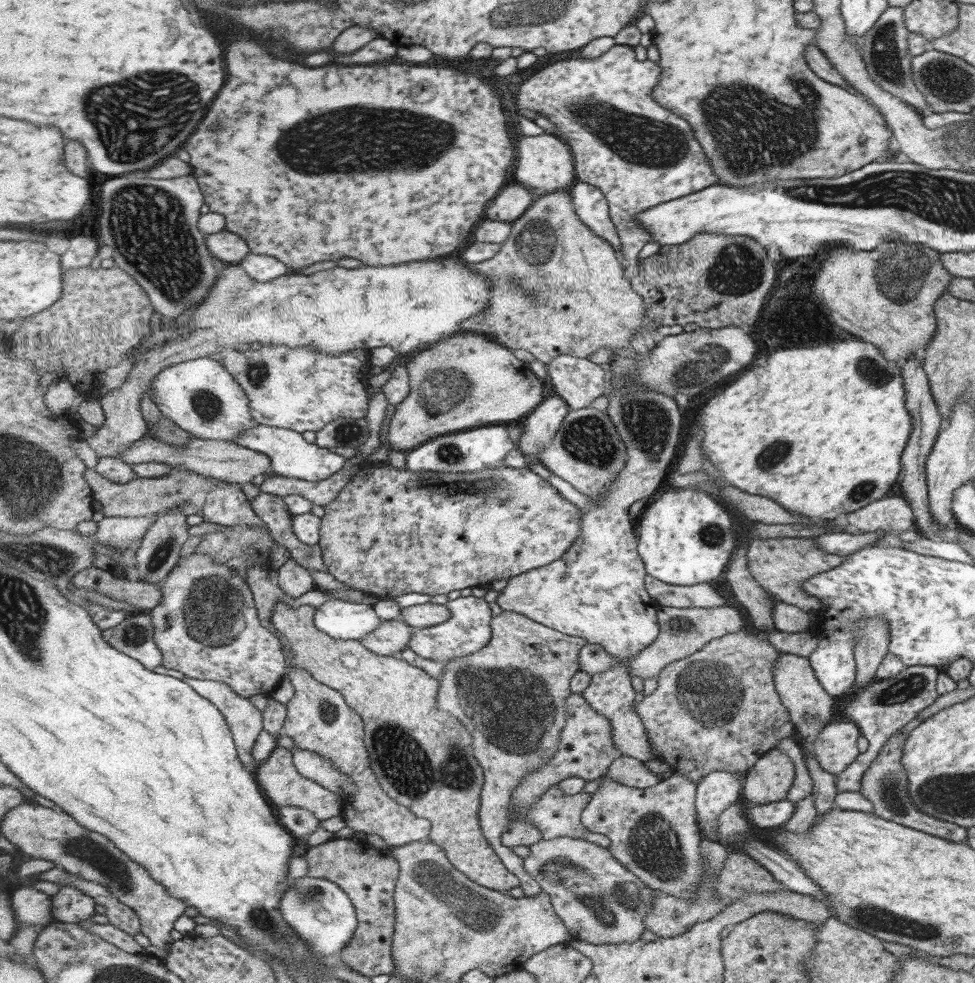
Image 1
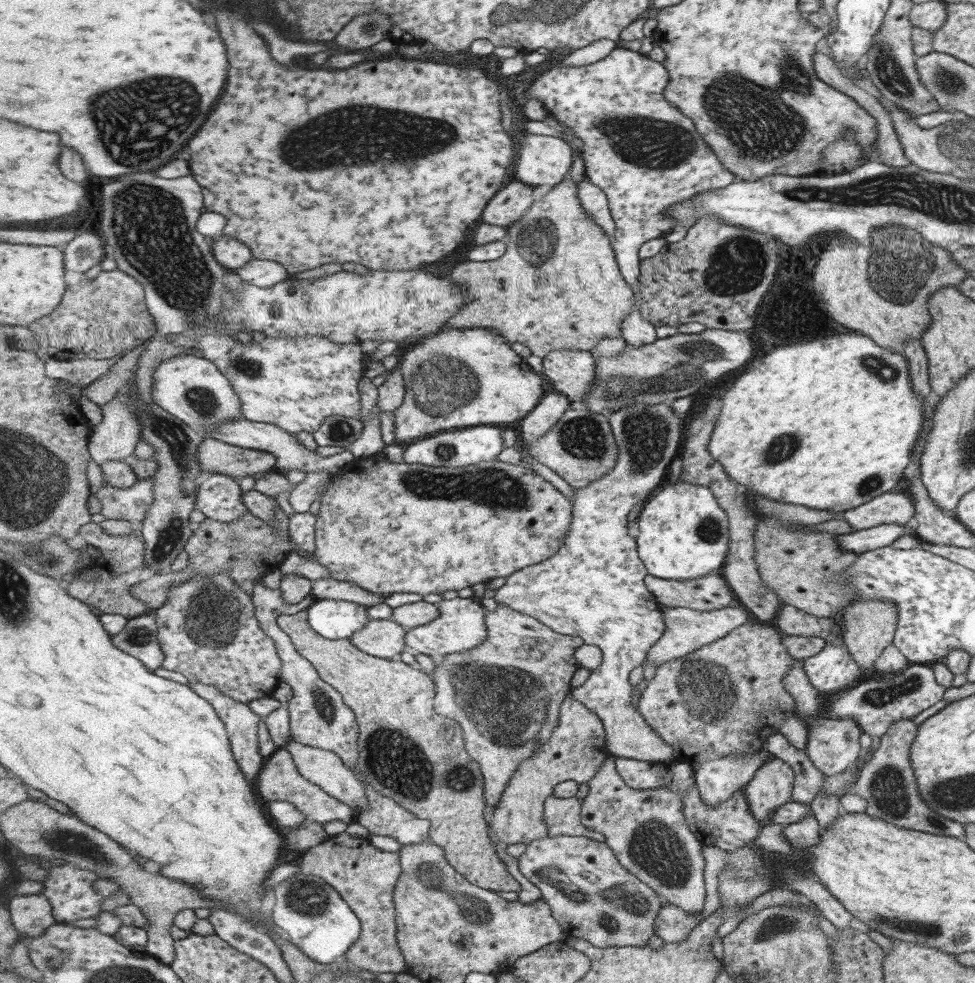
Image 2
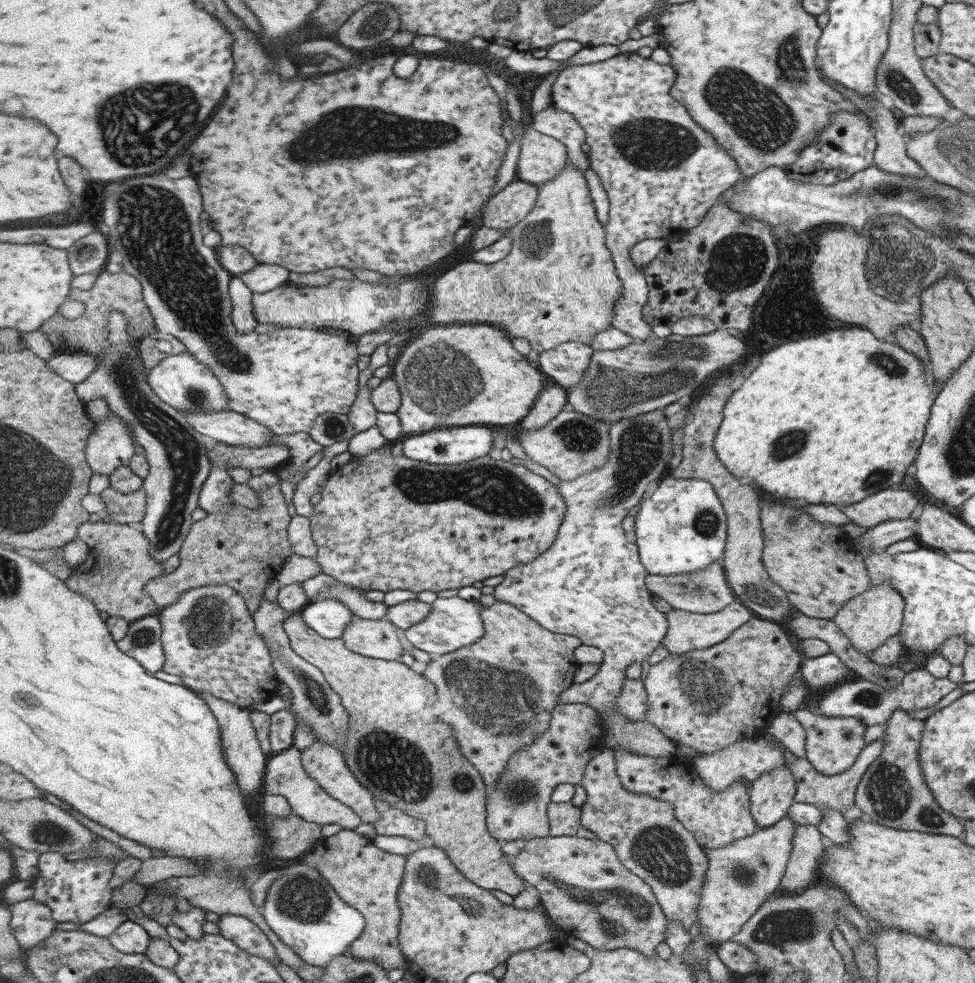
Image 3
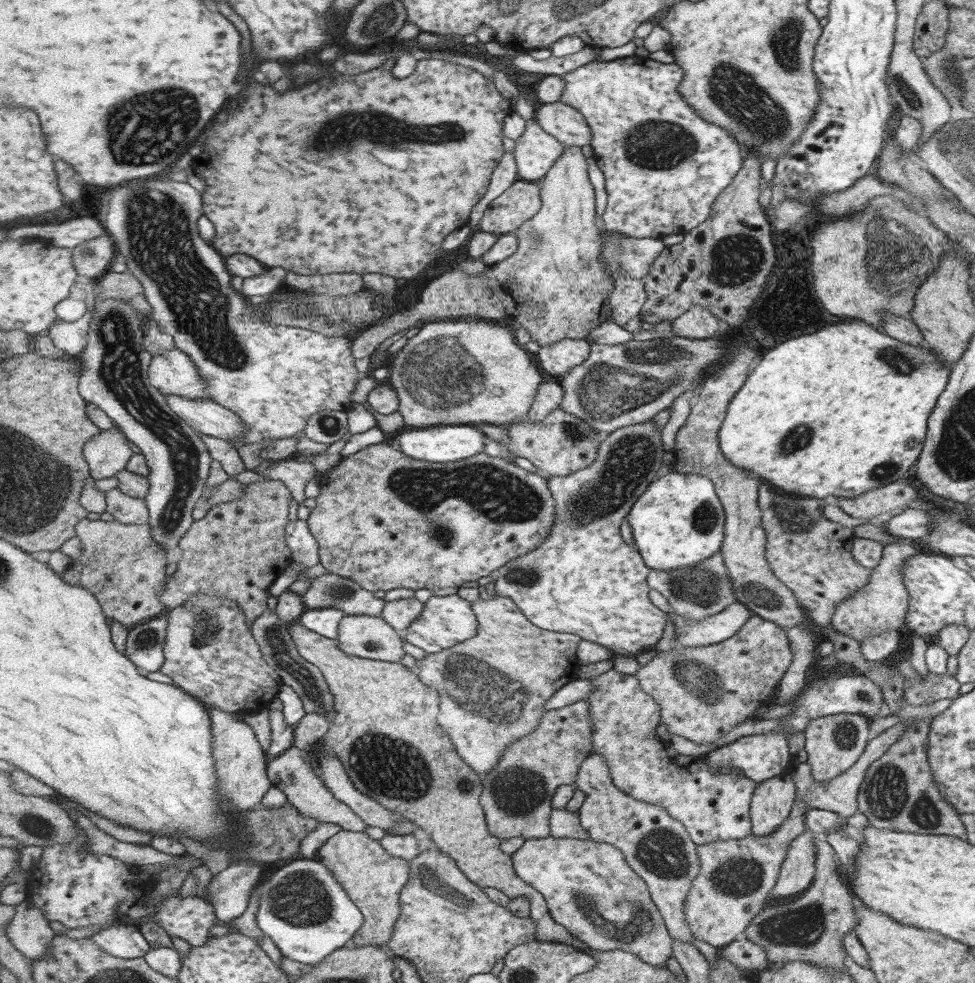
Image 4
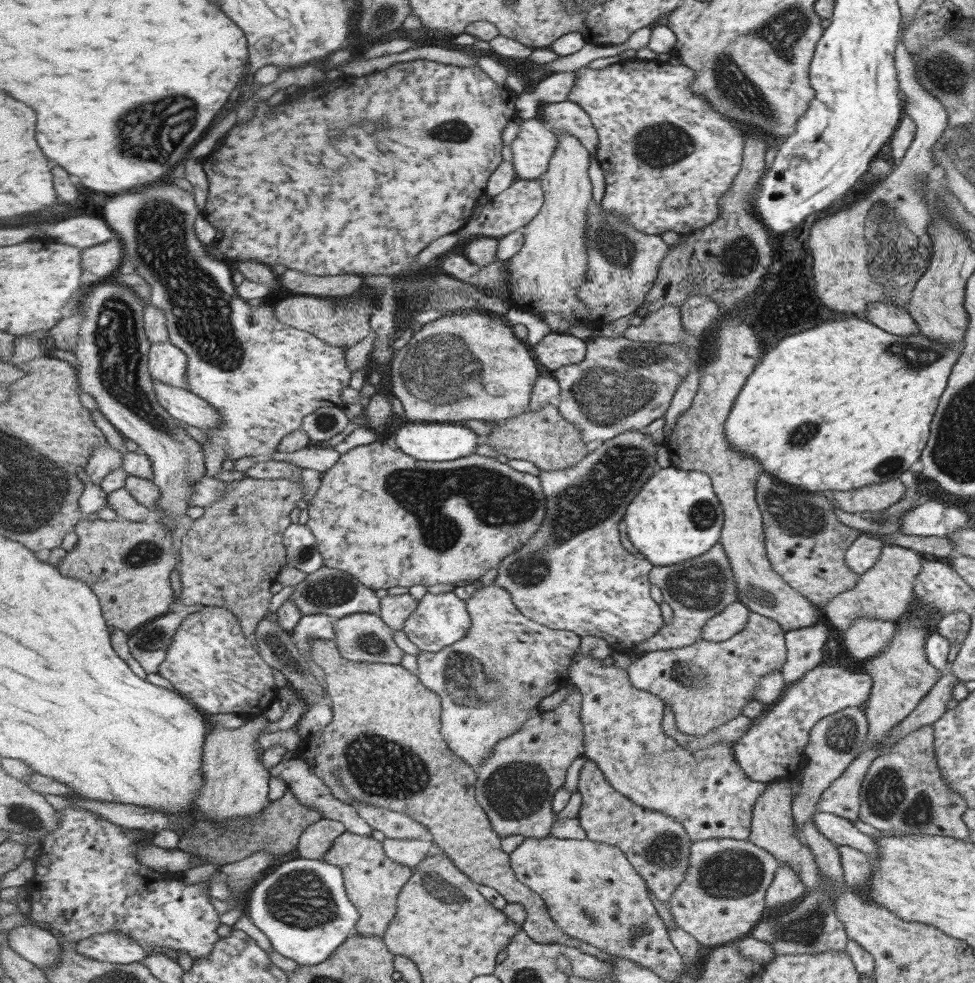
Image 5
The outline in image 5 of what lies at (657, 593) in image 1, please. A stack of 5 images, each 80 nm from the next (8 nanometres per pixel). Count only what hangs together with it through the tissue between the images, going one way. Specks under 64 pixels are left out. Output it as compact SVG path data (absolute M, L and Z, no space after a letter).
M721 542L709 552L671 566L655 566L650 574L651 583L658 587L664 602L673 610L672 621L646 642L639 644L631 653L635 656L657 650L671 650L695 644L700 638L703 627L730 604L738 601L738 582L730 557Z

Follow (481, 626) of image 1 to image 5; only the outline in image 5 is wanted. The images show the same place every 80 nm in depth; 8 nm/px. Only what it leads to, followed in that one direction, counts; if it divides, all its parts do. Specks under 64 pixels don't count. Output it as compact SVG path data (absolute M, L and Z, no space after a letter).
M453 591L438 594L426 593L419 601L418 610L410 616L403 629L422 651L436 653L466 638L470 634L473 623L466 601L461 600Z

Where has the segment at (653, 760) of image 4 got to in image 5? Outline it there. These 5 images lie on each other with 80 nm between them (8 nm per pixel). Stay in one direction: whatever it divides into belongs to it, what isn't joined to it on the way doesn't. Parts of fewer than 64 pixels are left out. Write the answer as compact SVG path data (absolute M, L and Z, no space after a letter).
M582 650L574 654L567 683L577 686L584 696L581 718L586 732L585 756L598 762L605 776L619 792L637 804L675 817L686 828L693 842L749 838L754 800L766 790L768 783L752 781L745 775L734 757L733 744L719 740L710 748L703 748L698 752L683 748L674 738L663 732L666 704L660 696L637 688L627 670L614 665L604 666L601 660Z

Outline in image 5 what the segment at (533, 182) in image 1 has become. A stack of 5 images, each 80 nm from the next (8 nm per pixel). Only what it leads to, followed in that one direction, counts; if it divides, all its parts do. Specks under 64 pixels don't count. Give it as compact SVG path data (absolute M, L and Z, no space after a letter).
M541 118L523 120L516 138L510 144L518 178L542 178L550 168L558 144L557 134Z

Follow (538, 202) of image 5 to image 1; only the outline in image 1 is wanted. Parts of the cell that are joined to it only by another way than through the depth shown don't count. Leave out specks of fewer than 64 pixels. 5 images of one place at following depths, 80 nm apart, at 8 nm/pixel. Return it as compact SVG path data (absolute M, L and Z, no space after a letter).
M514 181L499 191L493 203L486 209L485 217L509 221L513 224L529 210L529 202L533 200L533 194L523 184Z

